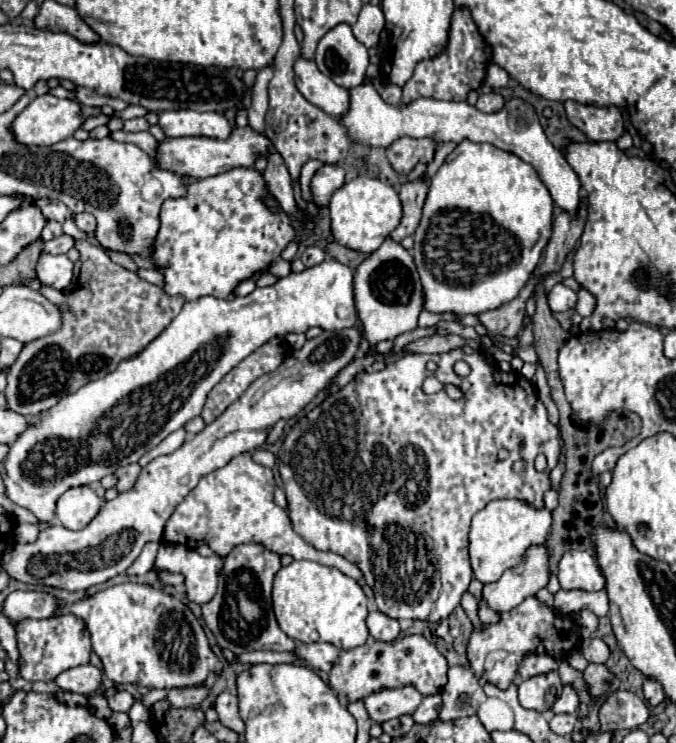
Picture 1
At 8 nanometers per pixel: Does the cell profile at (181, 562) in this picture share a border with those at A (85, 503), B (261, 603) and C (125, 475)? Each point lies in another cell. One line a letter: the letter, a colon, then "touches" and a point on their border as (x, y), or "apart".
A: apart
B: touches (217, 583)
C: apart

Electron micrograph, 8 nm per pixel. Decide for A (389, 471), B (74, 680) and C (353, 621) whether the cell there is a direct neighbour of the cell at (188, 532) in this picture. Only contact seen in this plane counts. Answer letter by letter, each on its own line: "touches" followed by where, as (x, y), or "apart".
A: touches (320, 549)
B: apart
C: touches (328, 566)

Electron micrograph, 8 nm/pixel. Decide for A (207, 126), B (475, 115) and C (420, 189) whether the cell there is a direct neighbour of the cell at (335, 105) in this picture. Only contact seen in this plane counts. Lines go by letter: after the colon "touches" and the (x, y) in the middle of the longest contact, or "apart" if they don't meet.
A: apart
B: touches (348, 103)
C: apart

